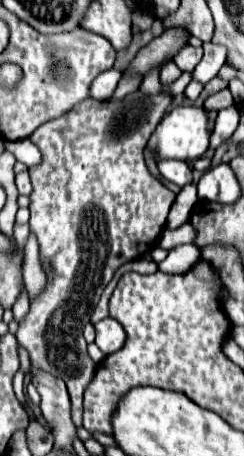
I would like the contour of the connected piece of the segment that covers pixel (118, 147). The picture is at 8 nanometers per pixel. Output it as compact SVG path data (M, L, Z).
M140 91L114 101L86 99L68 115L38 127L30 137L42 153L42 161L28 169L34 187L30 195L30 229L38 237L40 255L54 265L54 281L46 285L44 293L30 305L30 313L20 323L16 339L30 353L30 361L36 369L44 369L64 379L72 393L69 393L71 417L76 427L82 427L82 395L96 373L96 363L88 357L82 329L90 321L90 313L116 269L142 257L156 245L166 227L168 211L176 199L166 185L150 175L144 163L144 147L170 103L170 93L144 95Z

